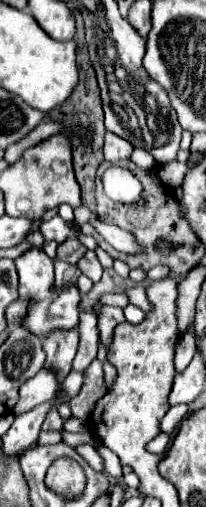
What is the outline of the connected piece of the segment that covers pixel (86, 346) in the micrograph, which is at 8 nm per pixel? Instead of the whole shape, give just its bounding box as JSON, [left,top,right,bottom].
[74,309,98,371]

